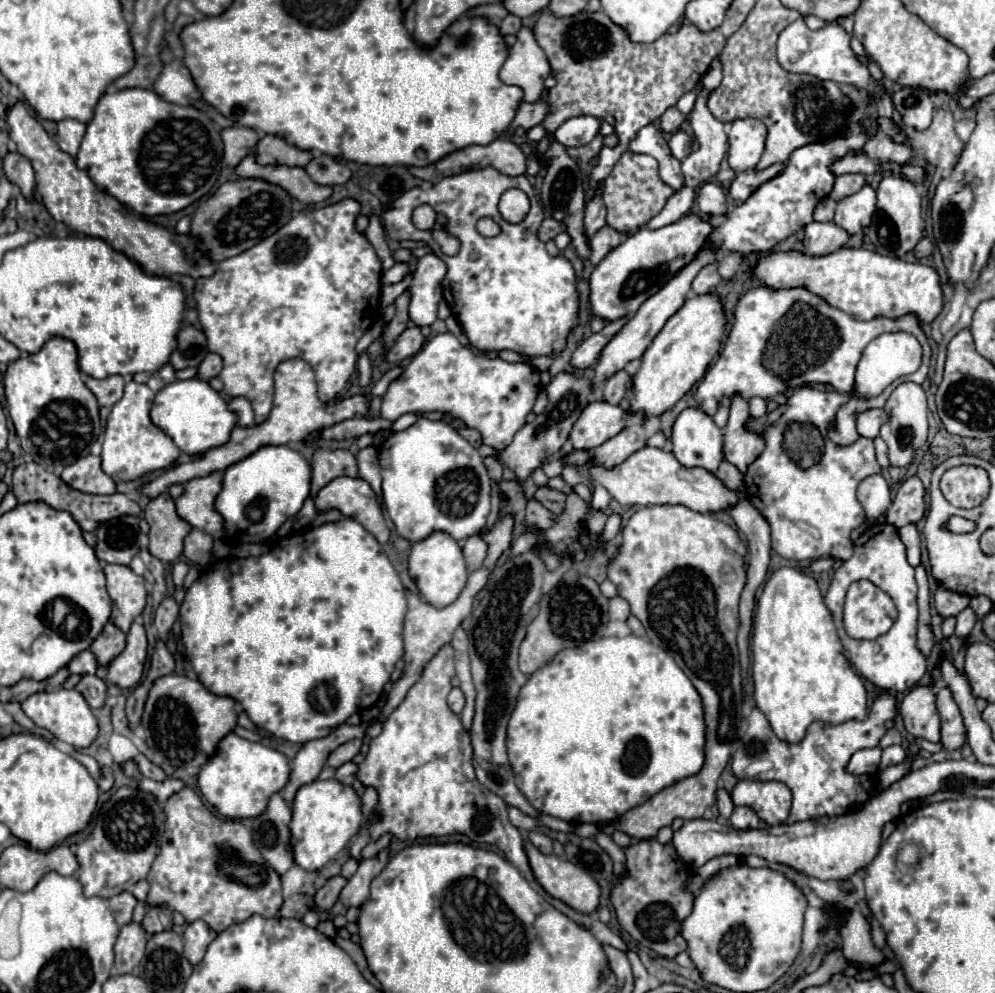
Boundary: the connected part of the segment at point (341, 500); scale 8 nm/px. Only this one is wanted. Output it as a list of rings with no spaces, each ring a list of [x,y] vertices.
[[[334,478],[318,492],[314,504],[318,514],[338,510],[344,516],[358,520],[380,544],[388,542],[390,530],[376,502],[376,494],[362,478]]]

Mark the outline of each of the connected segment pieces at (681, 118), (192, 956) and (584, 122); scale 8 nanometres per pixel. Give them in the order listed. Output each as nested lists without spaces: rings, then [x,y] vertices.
[[[668,110],[666,116],[664,116],[664,132],[666,134],[674,134],[680,130],[682,122],[686,122],[686,116],[678,110]]]
[[[196,920],[196,922],[188,924],[182,938],[184,938],[184,954],[186,954],[186,958],[190,960],[192,966],[202,960],[202,956],[206,954],[206,948],[214,940],[214,936],[216,934],[202,920]]]
[[[576,116],[554,130],[554,138],[566,148],[580,148],[598,134],[600,120],[594,116]]]

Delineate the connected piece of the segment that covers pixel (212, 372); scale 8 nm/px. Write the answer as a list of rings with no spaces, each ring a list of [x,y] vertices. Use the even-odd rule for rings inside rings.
[[[208,352],[206,358],[202,360],[202,364],[198,366],[198,378],[200,380],[210,380],[214,376],[218,376],[222,370],[222,358],[218,354]]]

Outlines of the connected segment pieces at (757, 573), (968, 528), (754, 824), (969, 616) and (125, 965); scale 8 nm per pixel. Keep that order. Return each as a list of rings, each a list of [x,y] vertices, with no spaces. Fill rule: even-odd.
[[[742,500],[740,504],[736,504],[730,510],[730,516],[734,518],[738,530],[746,534],[748,550],[750,550],[750,556],[752,556],[752,558],[748,558],[748,572],[746,572],[748,580],[746,580],[746,586],[744,586],[744,592],[742,592],[742,598],[740,598],[740,638],[738,638],[738,646],[740,646],[742,658],[746,658],[748,656],[748,634],[750,634],[750,628],[752,628],[754,592],[762,584],[762,580],[766,576],[766,570],[768,570],[768,562],[770,562],[770,526],[768,526],[766,518],[748,500]]]
[[[950,518],[946,528],[950,532],[956,532],[956,534],[964,534],[964,532],[972,532],[974,530],[974,522],[966,520],[966,518]]]
[[[734,806],[734,812],[730,816],[730,824],[738,830],[748,828],[764,828],[764,822],[758,818],[758,814],[748,806]]]
[[[972,608],[962,610],[962,612],[956,616],[956,632],[954,632],[954,636],[960,638],[960,640],[964,640],[964,638],[970,634],[974,622],[976,622],[976,616],[974,616]]]
[[[126,924],[114,944],[114,970],[118,974],[130,974],[142,960],[146,950],[146,932],[140,924]]]

